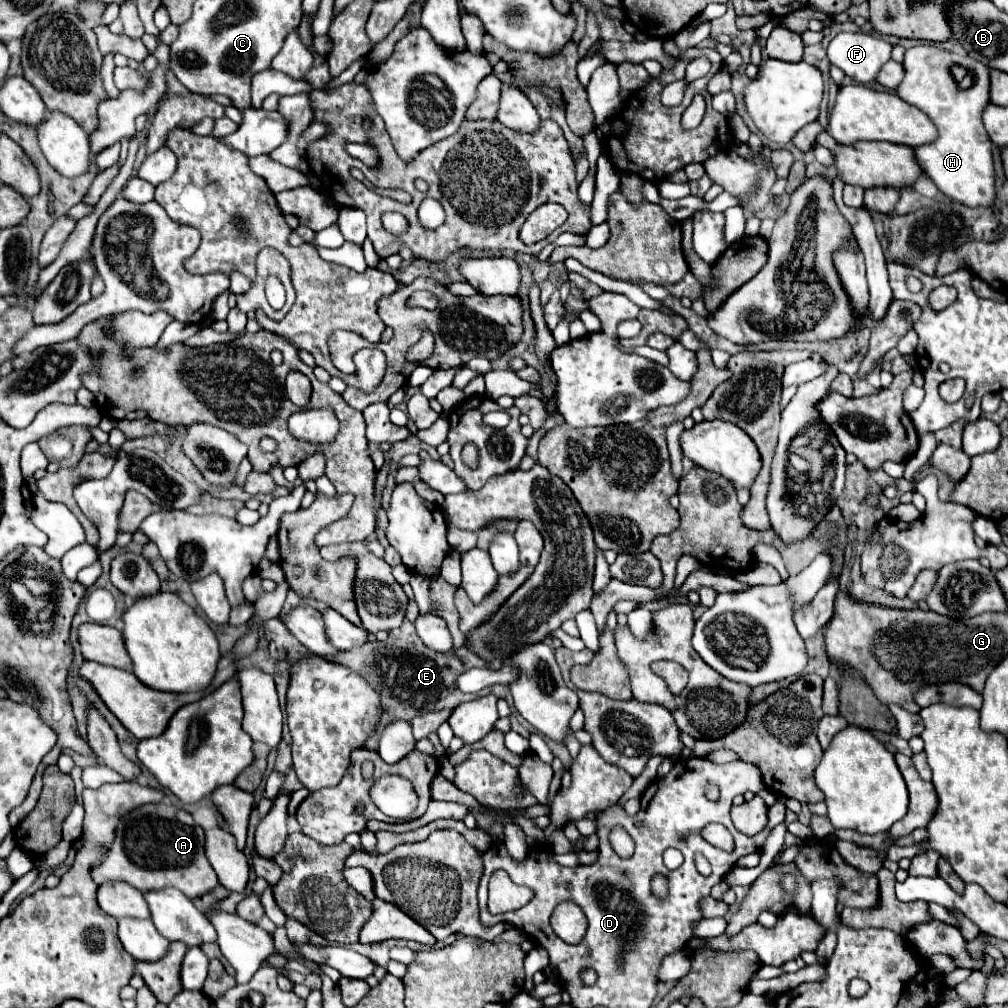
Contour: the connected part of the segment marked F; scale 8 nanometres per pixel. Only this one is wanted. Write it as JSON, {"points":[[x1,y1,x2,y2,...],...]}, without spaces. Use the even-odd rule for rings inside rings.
{"points":[[839,33,827,47,829,61,837,65,847,77,851,77,855,83,871,85,881,71,881,67,891,59,891,45,885,39,867,35,867,33]]}

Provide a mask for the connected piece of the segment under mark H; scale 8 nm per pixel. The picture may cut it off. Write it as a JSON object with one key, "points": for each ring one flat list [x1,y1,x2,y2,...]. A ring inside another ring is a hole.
{"points":[[919,45,905,51,903,59,905,77,895,89,895,93,909,105,919,107,935,123,939,135,933,143,915,149,915,161,919,161,921,171,937,185,941,193,949,199,959,201,967,207,991,205,995,201,995,175,991,157,991,139,981,121,981,113,989,101,989,69,987,65,943,51,931,45],[961,65,973,75,969,89,961,89,951,75,951,67]]}

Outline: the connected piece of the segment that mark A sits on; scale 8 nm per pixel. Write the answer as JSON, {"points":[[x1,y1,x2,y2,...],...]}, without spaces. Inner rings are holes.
{"points":[[147,803,127,817,119,819,115,839,103,855,103,861,91,867,91,879,101,885,103,881,125,881,139,891,177,887,187,897,199,897,219,885,215,871,205,857,205,833,193,817,165,803]]}

